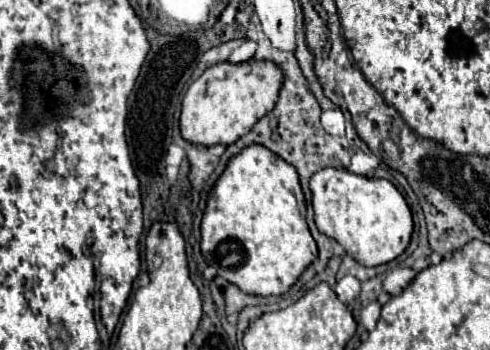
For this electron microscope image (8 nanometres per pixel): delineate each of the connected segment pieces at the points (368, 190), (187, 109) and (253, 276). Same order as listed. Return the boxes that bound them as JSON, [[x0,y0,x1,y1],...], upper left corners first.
[[310,168,414,266],[182,58,282,146],[202,144,318,296]]

